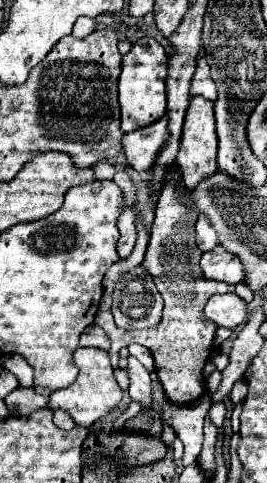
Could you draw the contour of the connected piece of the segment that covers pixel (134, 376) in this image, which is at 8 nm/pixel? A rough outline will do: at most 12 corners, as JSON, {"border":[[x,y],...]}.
{"border":[[131,358],[129,396],[151,410],[151,378],[145,366]]}

